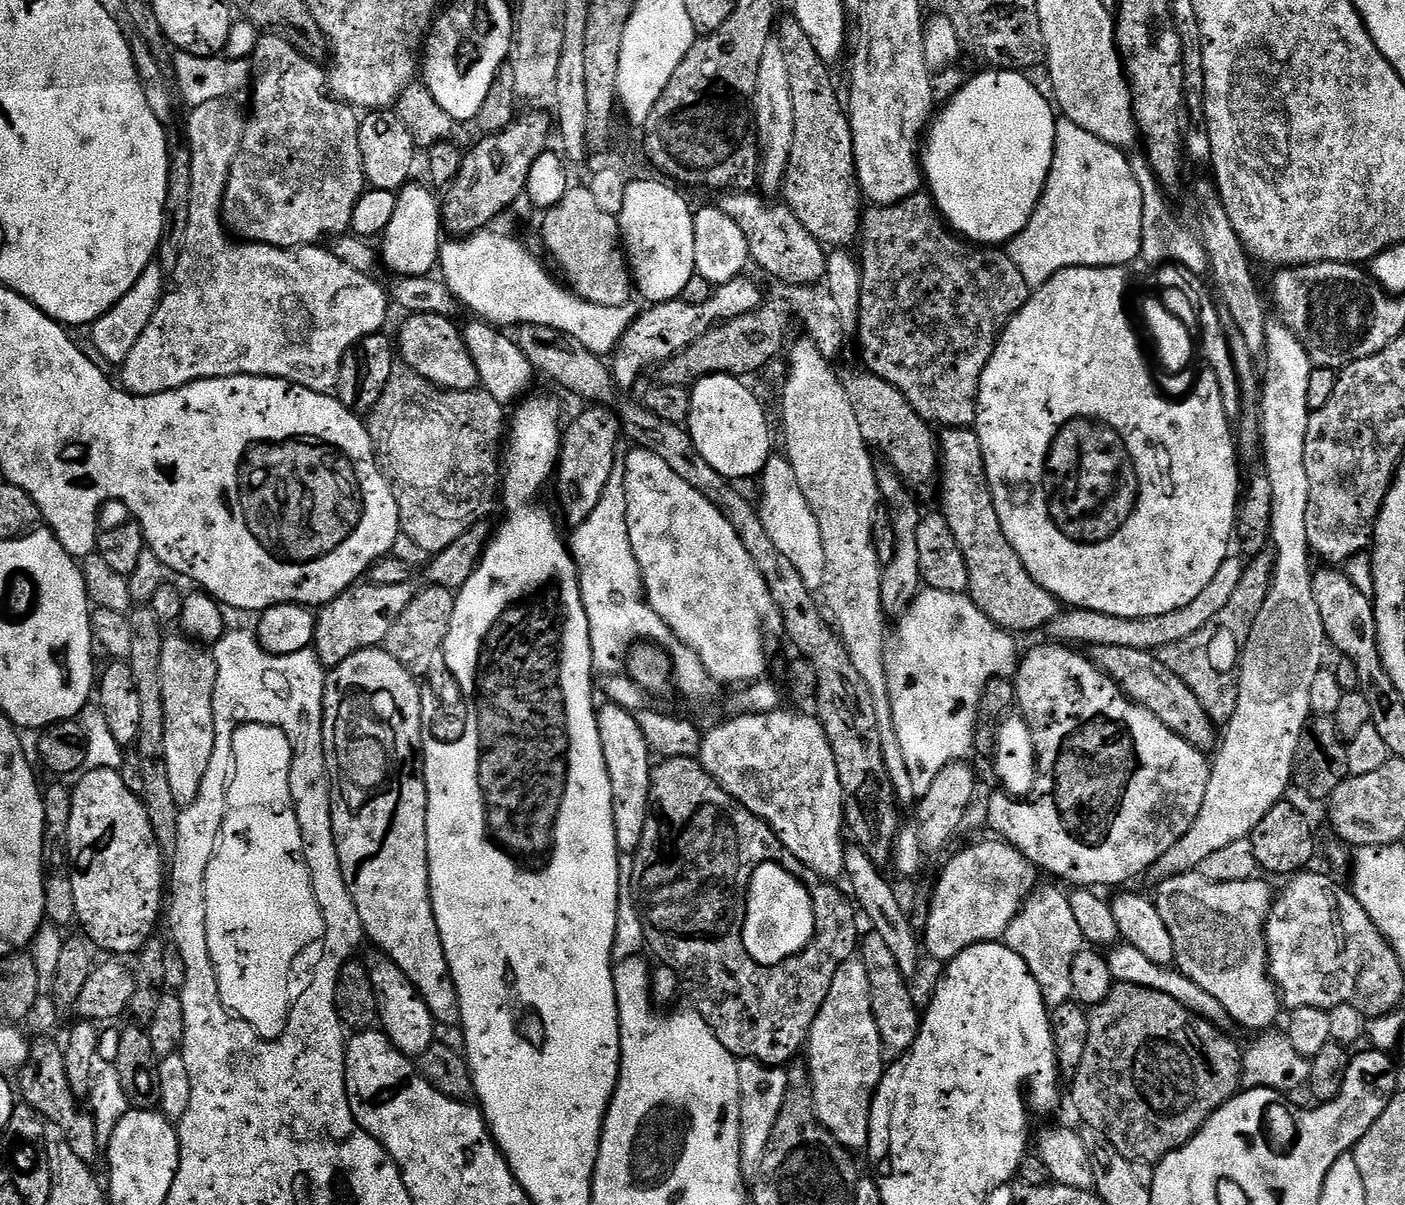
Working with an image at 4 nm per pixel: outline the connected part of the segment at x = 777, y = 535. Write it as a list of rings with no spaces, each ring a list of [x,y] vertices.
[[[770,458],[759,477],[758,483],[763,490],[762,502],[759,501],[758,511],[766,534],[790,564],[794,566],[802,582],[813,592],[821,591],[824,573],[824,548],[818,520],[803,496],[800,484],[792,480],[794,470],[785,459]]]

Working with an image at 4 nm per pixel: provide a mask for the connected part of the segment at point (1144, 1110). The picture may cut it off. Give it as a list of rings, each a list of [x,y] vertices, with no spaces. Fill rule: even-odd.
[[[1113,983],[1109,996],[1100,1004],[1090,1008],[1087,1013],[1089,1022],[1089,1037],[1086,1038],[1085,1053],[1082,1054],[1081,1065],[1070,1079],[1072,1085],[1072,1104],[1076,1107],[1078,1115],[1084,1119],[1083,1123],[1089,1128],[1098,1130],[1122,1154],[1127,1160],[1145,1160],[1148,1164],[1157,1162],[1169,1156],[1171,1152],[1177,1152],[1181,1146],[1191,1142],[1198,1134],[1200,1127],[1205,1124],[1216,1111],[1231,1100],[1237,1092],[1241,1091],[1240,1075],[1242,1074],[1242,1048],[1236,1045],[1228,1037],[1225,1029],[1217,1028],[1208,1020],[1203,1020],[1198,1014],[1194,1014],[1182,1002],[1170,998],[1170,994],[1162,994],[1158,990],[1150,990],[1146,986],[1134,986],[1133,984]]]

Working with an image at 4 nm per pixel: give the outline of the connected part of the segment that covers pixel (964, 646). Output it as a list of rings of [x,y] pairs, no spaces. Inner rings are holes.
[[[925,587],[912,599],[907,612],[899,617],[896,645],[887,653],[890,702],[893,704],[894,730],[902,746],[910,779],[924,784],[924,776],[932,776],[952,761],[963,761],[973,751],[978,717],[981,715],[980,696],[992,679],[1011,681],[1020,667],[1021,653],[1016,653],[1017,637],[1005,632],[965,593],[947,593]]]

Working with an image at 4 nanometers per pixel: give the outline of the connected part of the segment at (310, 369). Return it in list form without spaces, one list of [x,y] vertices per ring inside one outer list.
[[[231,99],[205,102],[188,112],[190,218],[186,218],[186,238],[176,268],[170,274],[170,287],[142,336],[128,348],[126,362],[119,369],[119,383],[134,396],[158,394],[196,380],[223,376],[273,376],[315,392],[331,393],[344,355],[359,340],[377,335],[388,320],[390,296],[385,285],[383,288],[378,281],[371,280],[369,273],[346,266],[327,247],[275,248],[269,244],[237,242],[230,235],[222,215],[224,191],[246,123],[232,103]]]

